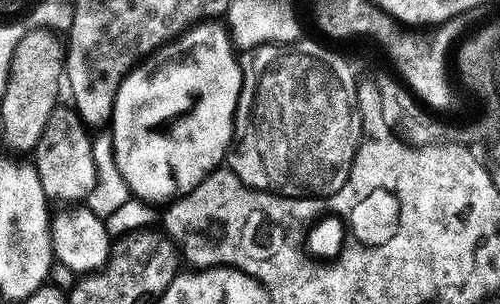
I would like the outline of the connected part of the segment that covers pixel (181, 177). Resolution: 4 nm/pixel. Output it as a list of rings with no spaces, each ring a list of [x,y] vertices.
[[[204,20],[187,31],[185,41],[188,42],[188,46],[187,51],[183,54],[183,58],[177,59],[176,62],[167,62],[164,66],[157,67],[152,74],[150,61],[140,61],[138,65],[124,76],[123,83],[119,85],[119,91],[115,97],[115,107],[111,113],[109,123],[111,143],[115,146],[117,168],[121,172],[121,176],[125,176],[125,184],[131,189],[132,195],[136,199],[144,198],[147,202],[163,202],[162,204],[167,204],[176,198],[182,198],[183,195],[190,192],[193,188],[197,188],[197,184],[201,184],[201,180],[205,180],[205,176],[209,176],[214,170],[220,169],[224,165],[225,159],[228,157],[233,145],[235,109],[237,108],[237,100],[241,96],[243,67],[241,65],[240,55],[237,53],[237,47],[232,41],[231,31],[227,29],[222,21]]]

